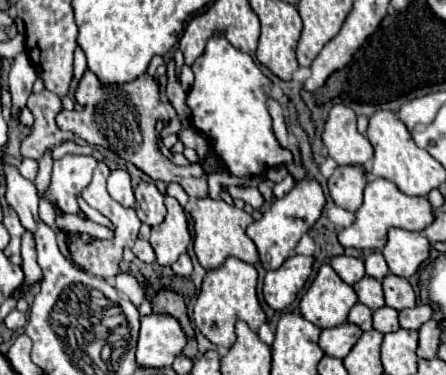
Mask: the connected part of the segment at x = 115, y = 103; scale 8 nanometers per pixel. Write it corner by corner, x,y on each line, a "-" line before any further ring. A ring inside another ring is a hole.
85,70
83,78
77,82
75,90
75,102
77,108
73,112
59,112
57,114
57,126
61,130
73,132
75,136
83,138
87,144
103,146
111,152
117,152
123,160
135,164
139,170
143,170
153,180
163,182
179,182
185,192
193,198
207,196
207,174
199,164
189,164
187,168
175,166
171,160
167,160
157,146
157,118
165,116
165,108
159,100
159,80
149,76
147,72
127,84
103,84
99,78

